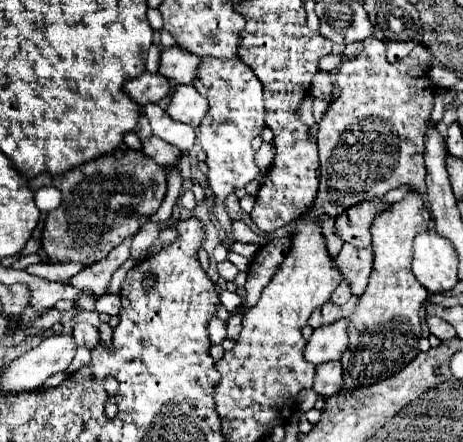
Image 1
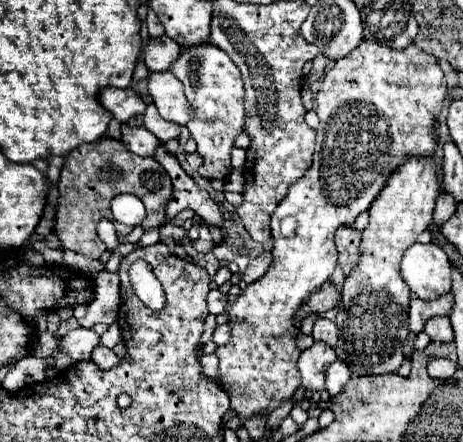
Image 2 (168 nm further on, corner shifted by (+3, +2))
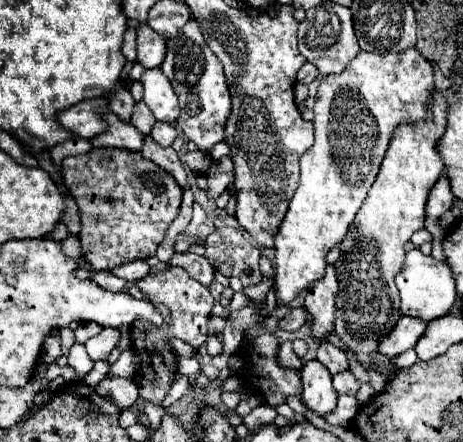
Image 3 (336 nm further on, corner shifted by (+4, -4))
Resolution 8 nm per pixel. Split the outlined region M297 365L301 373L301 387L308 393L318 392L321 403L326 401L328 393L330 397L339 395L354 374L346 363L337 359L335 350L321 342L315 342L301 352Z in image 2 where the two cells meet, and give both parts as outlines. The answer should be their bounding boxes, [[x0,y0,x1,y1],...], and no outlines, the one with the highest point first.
[[298,342,336,403],[325,358,354,397]]

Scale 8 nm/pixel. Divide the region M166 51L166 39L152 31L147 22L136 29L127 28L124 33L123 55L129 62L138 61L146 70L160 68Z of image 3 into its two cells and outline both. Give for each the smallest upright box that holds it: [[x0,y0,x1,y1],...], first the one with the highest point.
[[136,22,167,70],[122,28,136,62]]

